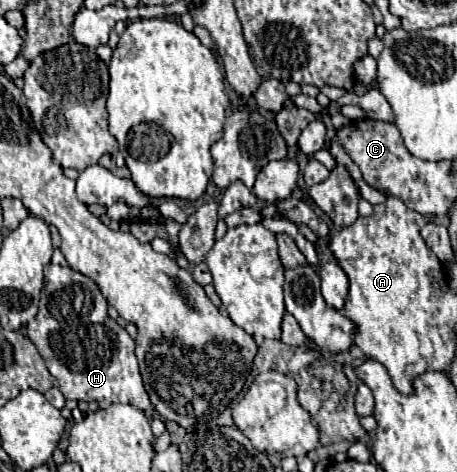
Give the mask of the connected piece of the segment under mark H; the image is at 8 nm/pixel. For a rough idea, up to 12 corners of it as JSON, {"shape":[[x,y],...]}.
{"shape":[[45,266],[27,324],[67,400],[151,408],[99,286]]}

